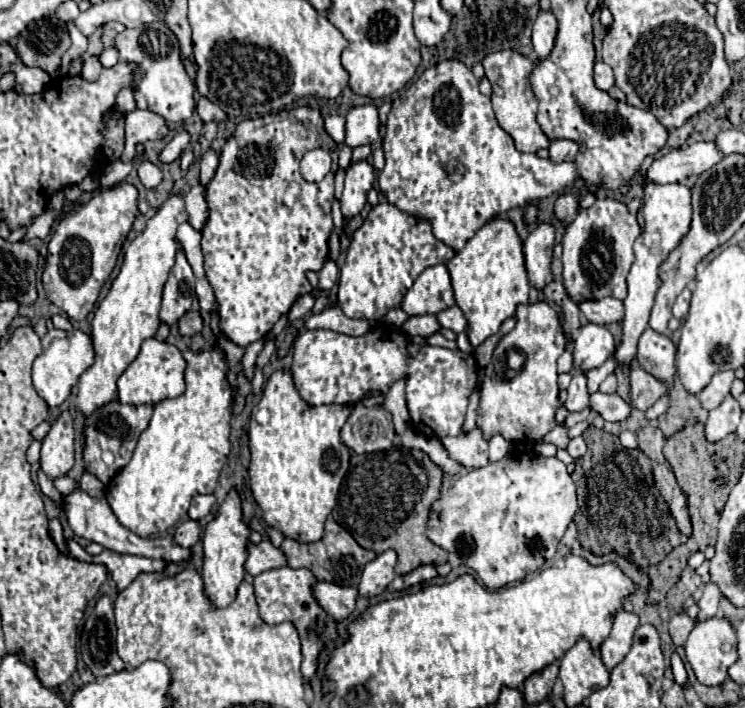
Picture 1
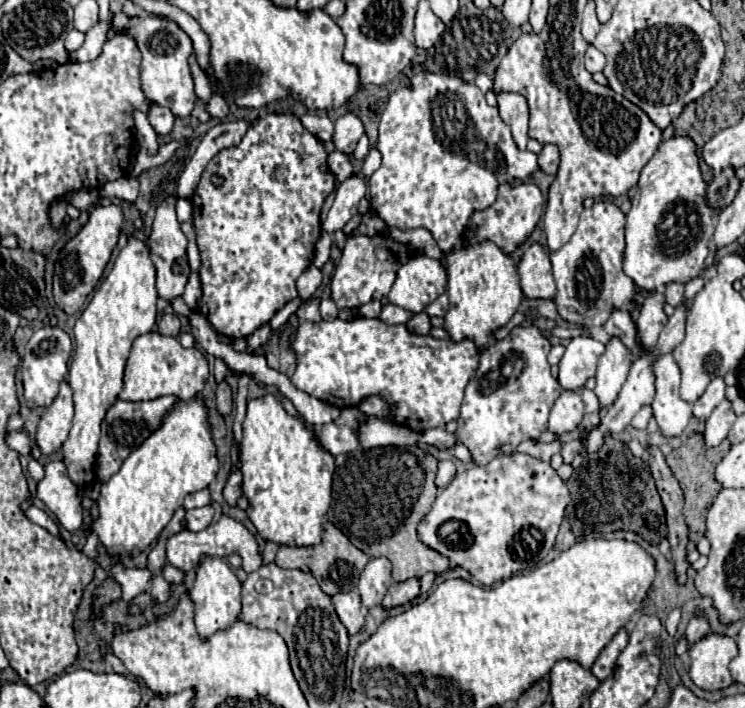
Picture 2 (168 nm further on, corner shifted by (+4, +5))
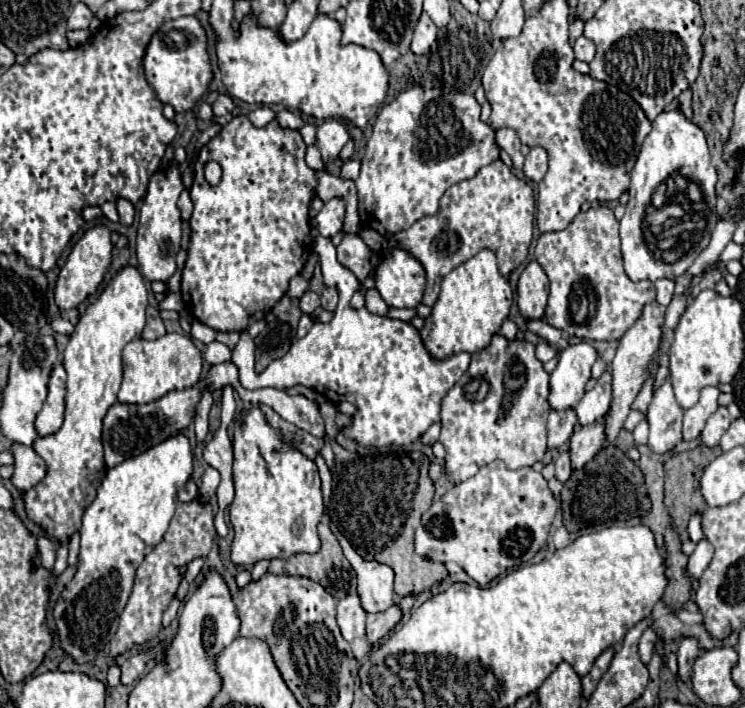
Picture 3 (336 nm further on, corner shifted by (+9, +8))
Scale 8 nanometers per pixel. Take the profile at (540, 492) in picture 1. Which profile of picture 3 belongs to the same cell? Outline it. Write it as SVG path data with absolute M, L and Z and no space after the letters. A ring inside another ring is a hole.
M496 460L466 482L452 486L442 498L434 500L432 508L422 516L416 528L416 552L428 560L455 563L480 586L486 586L506 570L520 566L534 558L534 554L546 544L550 524L558 510L558 500L548 488L548 482L534 468L508 470L502 460Z

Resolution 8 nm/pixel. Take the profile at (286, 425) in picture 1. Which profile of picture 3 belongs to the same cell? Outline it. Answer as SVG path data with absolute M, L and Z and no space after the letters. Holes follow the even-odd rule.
M258 406L240 414L240 420L234 424L234 486L236 496L230 504L230 522L234 526L232 542L232 562L234 564L254 564L262 558L288 558L298 552L318 552L320 538L316 526L324 514L322 500L322 482L318 476L316 464L302 454L292 442L284 440L280 430L274 430L264 412Z

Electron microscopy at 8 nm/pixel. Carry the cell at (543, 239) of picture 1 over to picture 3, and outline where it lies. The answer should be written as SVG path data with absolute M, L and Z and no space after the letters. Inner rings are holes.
M532 260L518 280L518 308L524 318L542 318L548 300L548 276L536 260Z

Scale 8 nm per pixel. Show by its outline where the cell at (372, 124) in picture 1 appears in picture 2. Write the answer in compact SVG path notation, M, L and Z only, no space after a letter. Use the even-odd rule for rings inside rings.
M347 113L343 117L339 117L335 121L335 131L333 131L333 145L337 151L351 155L357 141L365 135L363 131L363 123L359 121L359 117Z

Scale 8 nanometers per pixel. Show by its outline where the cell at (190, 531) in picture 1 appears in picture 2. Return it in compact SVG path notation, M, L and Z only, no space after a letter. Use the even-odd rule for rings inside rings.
M205 505L205 507L199 507L199 509L191 509L191 511L187 511L185 519L187 519L189 531L203 531L213 519L213 507Z

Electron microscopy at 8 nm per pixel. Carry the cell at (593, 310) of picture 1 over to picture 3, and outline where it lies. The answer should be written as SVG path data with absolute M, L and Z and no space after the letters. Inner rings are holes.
M670 376L654 392L654 398L648 406L646 420L650 424L650 448L658 454L672 450L682 440L682 406L676 402L672 392Z

